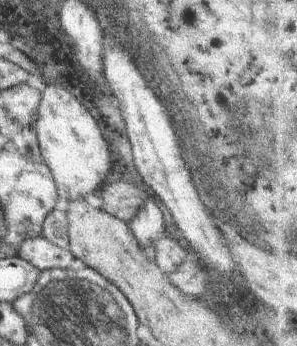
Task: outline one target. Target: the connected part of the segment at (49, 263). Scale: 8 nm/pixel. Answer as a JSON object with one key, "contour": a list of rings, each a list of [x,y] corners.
{"contour":[[[42,236],[23,241],[19,246],[17,256],[31,262],[41,271],[67,269],[76,261],[76,257],[69,249],[57,247]]]}

